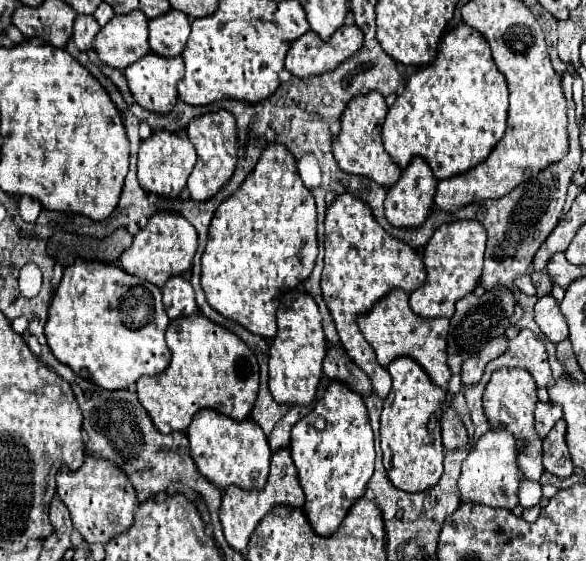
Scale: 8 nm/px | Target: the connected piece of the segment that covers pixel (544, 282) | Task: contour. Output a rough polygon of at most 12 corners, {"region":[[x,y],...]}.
{"region":[[546,269],[532,273],[538,299],[552,291],[552,281]]}

